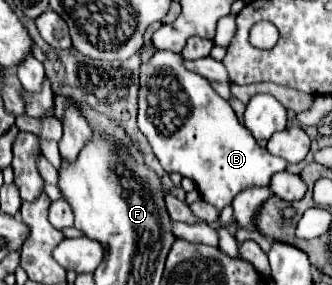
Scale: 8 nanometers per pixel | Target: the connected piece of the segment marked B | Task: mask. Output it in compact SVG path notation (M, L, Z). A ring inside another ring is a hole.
M158 50L140 66L138 128L148 138L162 168L192 178L202 198L222 210L248 186L268 186L272 174L286 170L284 158L260 148L244 128L232 106L222 100L210 82L184 66L184 58L170 50Z

